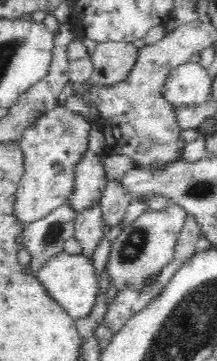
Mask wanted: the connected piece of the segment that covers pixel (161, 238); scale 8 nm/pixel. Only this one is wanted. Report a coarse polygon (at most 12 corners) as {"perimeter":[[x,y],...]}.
{"perimeter":[[146,209],[112,241],[113,290],[172,258],[186,216]]}

